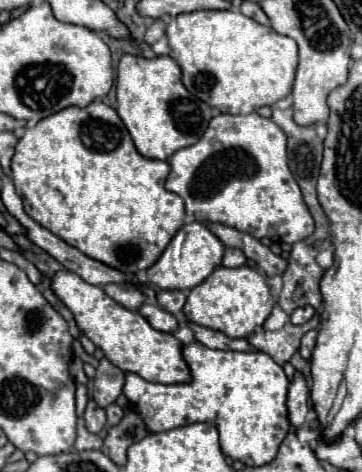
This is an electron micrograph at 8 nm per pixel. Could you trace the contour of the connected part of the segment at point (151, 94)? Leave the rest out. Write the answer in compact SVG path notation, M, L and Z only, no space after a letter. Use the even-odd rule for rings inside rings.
M124 54L118 64L118 116L128 128L136 150L144 158L168 160L176 150L196 144L208 122L212 120L212 108L196 100L182 84L180 66L170 56L142 58Z

